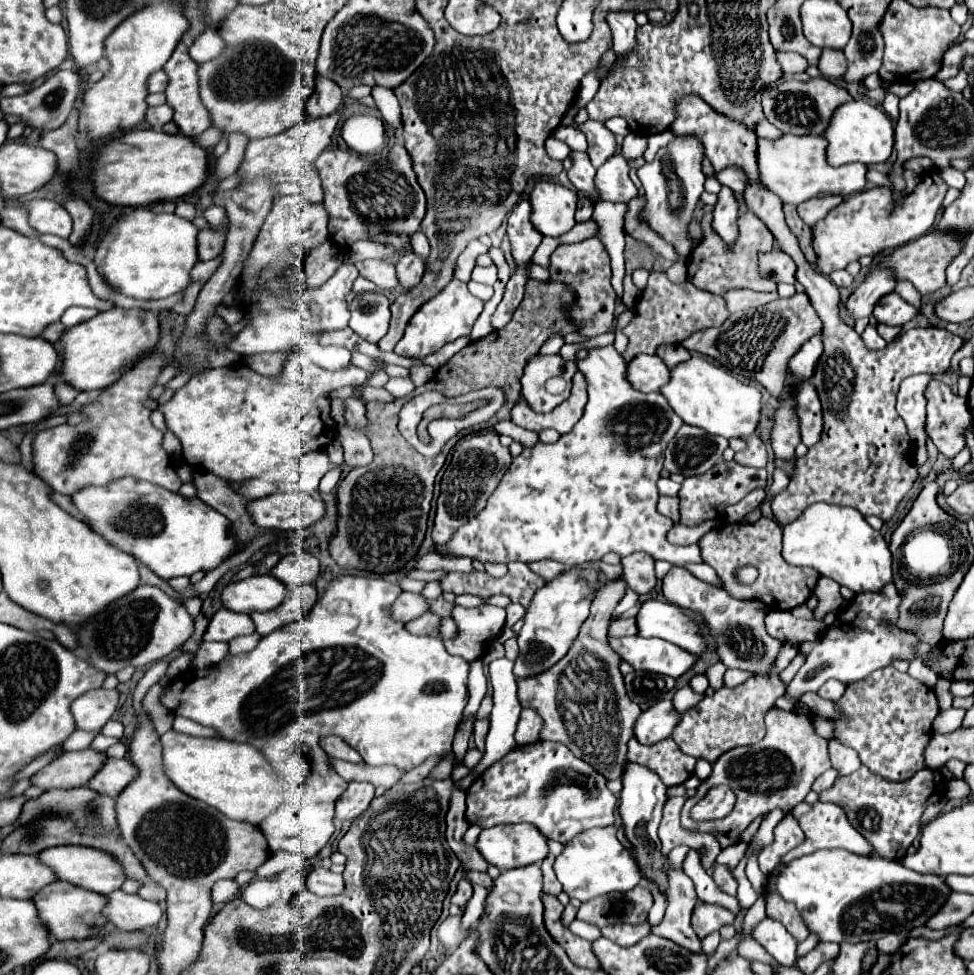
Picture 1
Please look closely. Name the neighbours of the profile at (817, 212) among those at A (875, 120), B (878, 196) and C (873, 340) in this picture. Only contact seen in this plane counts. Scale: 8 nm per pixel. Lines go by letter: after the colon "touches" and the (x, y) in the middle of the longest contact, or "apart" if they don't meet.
A: apart
B: touches (829, 212)
C: apart

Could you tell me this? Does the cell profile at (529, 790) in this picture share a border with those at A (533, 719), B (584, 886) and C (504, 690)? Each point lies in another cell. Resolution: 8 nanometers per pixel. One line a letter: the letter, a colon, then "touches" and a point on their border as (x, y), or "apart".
A: touches (528, 743)
B: touches (589, 830)
C: touches (498, 759)

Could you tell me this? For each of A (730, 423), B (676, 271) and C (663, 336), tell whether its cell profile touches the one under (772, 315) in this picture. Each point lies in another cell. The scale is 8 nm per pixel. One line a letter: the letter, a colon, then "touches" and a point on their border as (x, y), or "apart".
A: touches (721, 366)
B: apart
C: touches (708, 327)

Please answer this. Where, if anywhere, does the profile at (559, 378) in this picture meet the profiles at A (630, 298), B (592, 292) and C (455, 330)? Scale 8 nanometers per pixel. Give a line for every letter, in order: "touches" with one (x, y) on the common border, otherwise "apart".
A: apart
B: apart
C: apart

